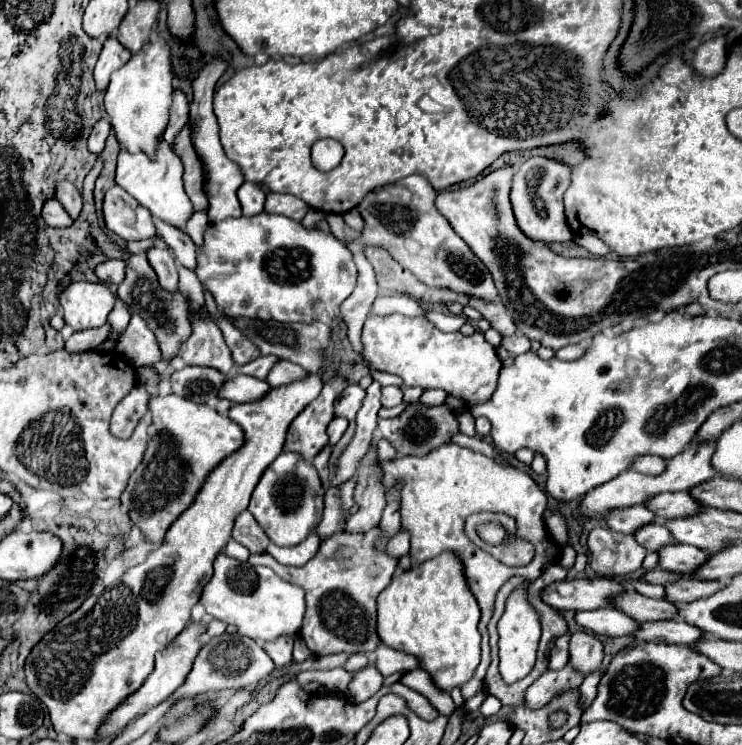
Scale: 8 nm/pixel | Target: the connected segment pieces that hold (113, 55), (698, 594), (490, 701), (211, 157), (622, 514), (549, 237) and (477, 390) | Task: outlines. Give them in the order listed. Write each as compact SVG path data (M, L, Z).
M110 35L104 39L104 47L102 53L98 57L96 69L94 69L94 79L98 83L98 89L106 89L106 83L110 81L110 75L122 67L122 63L126 63L126 59L130 59L130 51L126 47L122 47L122 43Z
M676 579L668 583L668 599L670 603L692 603L696 599L706 599L726 587L724 581L704 581L704 583L690 583L690 579Z
M486 695L484 703L480 705L480 709L478 709L478 711L480 711L484 717L490 717L490 715L496 715L496 713L500 711L500 707L502 707L502 705L500 705L500 701L498 701L498 699L494 699L492 695Z
M214 57L212 61L208 61L200 71L198 77L194 79L194 101L190 103L190 123L192 123L192 143L204 163L204 171L206 171L206 183L204 183L204 191L208 195L210 207L208 207L208 219L212 223L224 221L228 217L234 215L242 215L240 209L240 201L236 197L238 187L244 183L244 175L240 171L240 167L236 163L232 163L226 153L222 151L220 139L218 139L218 123L214 119L212 113L212 95L214 95L214 85L216 81L222 77L222 73L226 71L228 63L222 57Z
M626 507L626 511L614 511L614 515L606 517L612 531L634 535L640 527L648 523L656 523L658 515L654 515L648 507Z
M532 157L512 177L512 191L510 203L516 217L518 229L530 237L532 241L544 241L546 245L552 243L566 243L572 239L572 231L564 217L562 195L570 183L570 167L562 167L562 163L546 157Z
M368 317L362 331L364 357L376 371L386 371L404 379L406 387L444 389L448 395L466 401L468 405L486 403L496 391L498 373L502 363L496 349L484 339L482 333L462 335L460 331L444 333L424 317Z

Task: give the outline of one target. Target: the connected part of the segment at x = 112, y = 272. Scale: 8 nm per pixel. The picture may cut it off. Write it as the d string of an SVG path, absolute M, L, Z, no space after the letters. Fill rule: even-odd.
M118 259L118 261L104 261L104 263L98 263L94 273L96 277L102 281L102 283L122 283L124 279L124 269L126 269L126 261Z

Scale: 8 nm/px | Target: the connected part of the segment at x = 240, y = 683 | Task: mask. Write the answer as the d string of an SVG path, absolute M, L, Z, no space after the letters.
M224 633L220 637L210 639L202 647L202 651L198 653L198 657L194 661L194 667L192 667L186 683L166 703L156 705L154 709L158 709L158 715L160 713L164 715L174 705L174 701L180 699L180 697L196 697L196 695L210 691L219 692L226 689L240 689L240 687L246 687L246 685L254 685L254 683L266 679L274 671L274 667L276 667L274 661L266 655L266 651L262 649L260 643L256 643L250 637Z

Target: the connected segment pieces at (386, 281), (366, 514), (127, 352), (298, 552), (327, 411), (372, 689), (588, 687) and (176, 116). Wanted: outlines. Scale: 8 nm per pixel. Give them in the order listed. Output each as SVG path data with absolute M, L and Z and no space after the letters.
M366 247L366 259L372 263L378 279L378 287L392 293L412 295L420 303L448 303L452 301L452 291L442 291L434 287L426 287L422 281L414 279L410 271L406 271L400 263L396 263L386 249L382 247Z
M372 439L368 453L360 461L358 477L356 477L356 505L360 507L356 515L350 515L346 531L358 533L376 527L384 509L384 485L382 485L382 469L378 467L376 455L376 439Z
M132 315L128 327L120 333L118 351L128 357L134 367L156 365L162 361L162 351L158 347L156 335L138 315Z
M314 531L306 541L302 541L296 547L278 547L278 545L270 543L266 553L270 553L278 563L284 563L284 565L304 565L316 555L320 543L322 541L320 541L318 533Z
M332 377L326 381L318 399L314 399L290 425L286 435L286 451L300 453L306 461L312 461L316 453L328 445L326 427L334 417L334 399L346 387L346 379Z
M374 665L364 667L362 671L354 673L352 683L346 689L346 699L350 699L352 703L364 703L366 699L370 699L378 689L382 687L382 675L378 673L378 669Z
M596 669L580 685L580 691L582 691L582 707L588 707L588 703L592 703L594 695L596 695L596 687L598 687L596 683L600 681L600 677L602 677L602 673L600 673L600 669Z
M174 89L172 93L172 105L170 105L170 123L164 132L164 139L173 149L174 139L178 131L188 123L188 99L180 89Z

